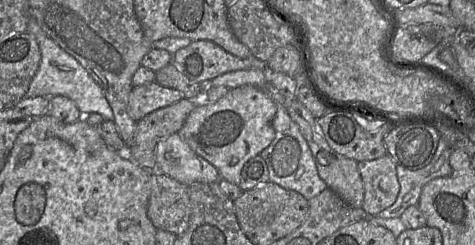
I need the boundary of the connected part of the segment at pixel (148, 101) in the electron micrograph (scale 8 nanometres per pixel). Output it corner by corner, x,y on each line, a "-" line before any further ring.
157,82
133,87
128,99
128,113
138,122
151,112
170,106
185,96
182,92
161,86

